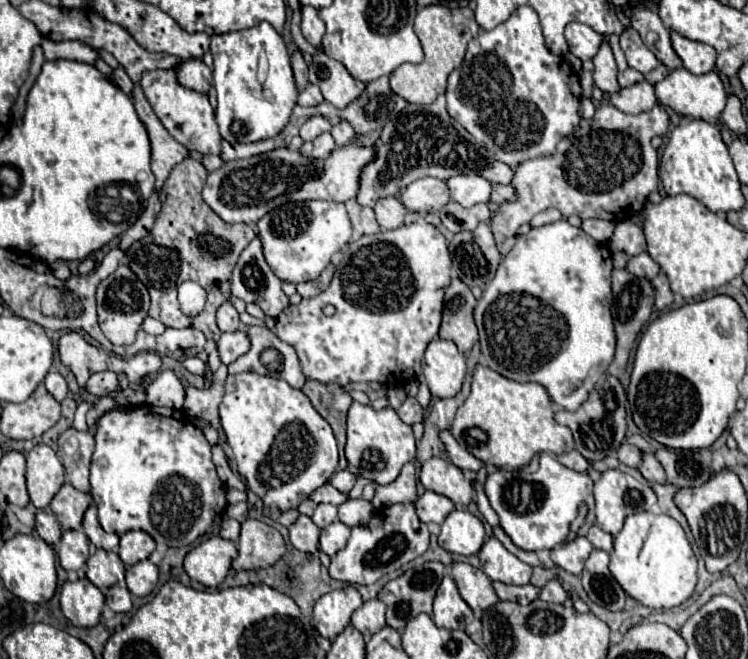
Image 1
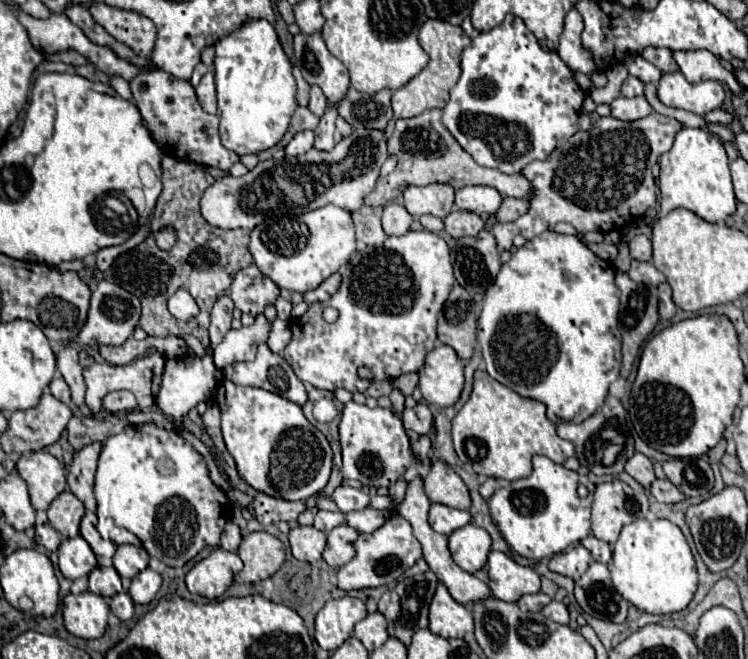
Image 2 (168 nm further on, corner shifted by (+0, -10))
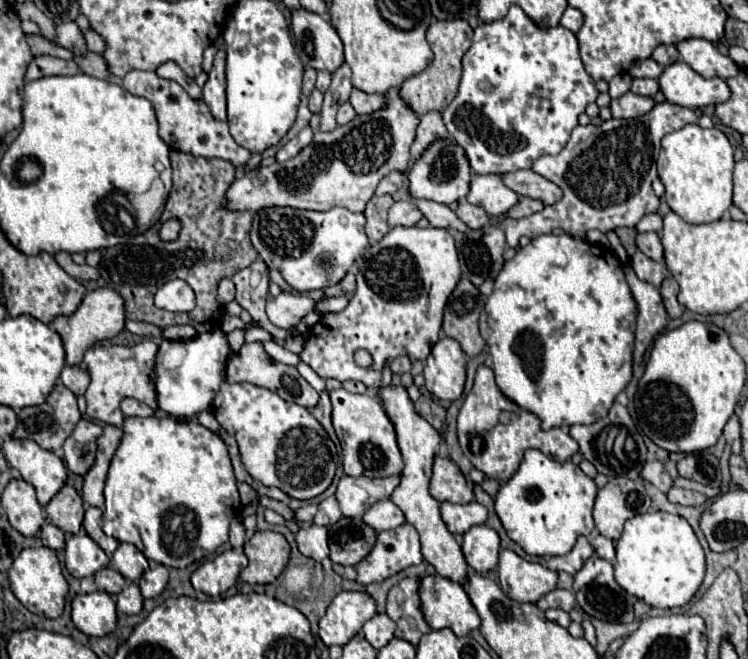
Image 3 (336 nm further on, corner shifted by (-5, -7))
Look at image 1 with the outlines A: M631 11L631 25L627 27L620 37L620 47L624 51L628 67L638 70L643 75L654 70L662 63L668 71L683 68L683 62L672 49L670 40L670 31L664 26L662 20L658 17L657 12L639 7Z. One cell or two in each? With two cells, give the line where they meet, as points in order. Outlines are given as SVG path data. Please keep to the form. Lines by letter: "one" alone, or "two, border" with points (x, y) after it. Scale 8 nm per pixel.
A: two, border (630, 27), (637, 31), (641, 41), (659, 63)

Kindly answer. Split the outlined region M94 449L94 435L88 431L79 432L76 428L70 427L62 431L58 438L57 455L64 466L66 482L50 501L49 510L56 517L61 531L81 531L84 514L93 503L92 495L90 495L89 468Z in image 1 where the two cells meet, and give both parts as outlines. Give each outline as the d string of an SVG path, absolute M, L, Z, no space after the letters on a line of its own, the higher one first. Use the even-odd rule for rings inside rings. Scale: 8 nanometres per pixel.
M67 428L57 441L57 455L65 469L66 482L80 492L90 493L89 468L95 449L94 435Z
M65 482L50 501L49 510L56 517L61 531L81 531L84 514L92 503L90 493L80 492Z

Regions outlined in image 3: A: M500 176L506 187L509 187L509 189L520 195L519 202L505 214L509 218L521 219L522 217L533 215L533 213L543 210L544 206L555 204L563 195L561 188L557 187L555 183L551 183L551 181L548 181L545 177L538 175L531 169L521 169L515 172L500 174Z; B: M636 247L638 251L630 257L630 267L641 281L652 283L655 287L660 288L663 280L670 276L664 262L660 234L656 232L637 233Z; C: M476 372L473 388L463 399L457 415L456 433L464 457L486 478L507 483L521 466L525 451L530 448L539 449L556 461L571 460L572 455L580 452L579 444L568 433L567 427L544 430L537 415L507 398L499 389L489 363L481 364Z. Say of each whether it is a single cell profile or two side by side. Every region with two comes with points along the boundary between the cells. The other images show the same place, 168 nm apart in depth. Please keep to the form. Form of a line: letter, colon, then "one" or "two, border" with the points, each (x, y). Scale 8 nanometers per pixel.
A: two, border (520, 197), (529, 196), (537, 198), (544, 205)
B: two, border (638, 251), (642, 251), (653, 260), (663, 262)
C: one

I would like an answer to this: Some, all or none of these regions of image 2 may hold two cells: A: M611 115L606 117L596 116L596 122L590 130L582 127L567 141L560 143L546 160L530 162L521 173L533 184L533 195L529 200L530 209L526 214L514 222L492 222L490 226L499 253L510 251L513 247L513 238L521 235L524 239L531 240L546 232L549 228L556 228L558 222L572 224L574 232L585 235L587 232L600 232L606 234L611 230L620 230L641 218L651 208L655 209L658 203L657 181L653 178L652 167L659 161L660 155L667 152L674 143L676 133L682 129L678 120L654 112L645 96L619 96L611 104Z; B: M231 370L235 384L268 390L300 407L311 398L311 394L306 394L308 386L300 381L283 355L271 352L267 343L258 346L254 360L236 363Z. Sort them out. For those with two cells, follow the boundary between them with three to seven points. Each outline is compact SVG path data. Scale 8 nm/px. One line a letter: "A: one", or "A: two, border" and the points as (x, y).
A: two, border (653, 111), (644, 117), (631, 121), (624, 121), (610, 115)
B: one

